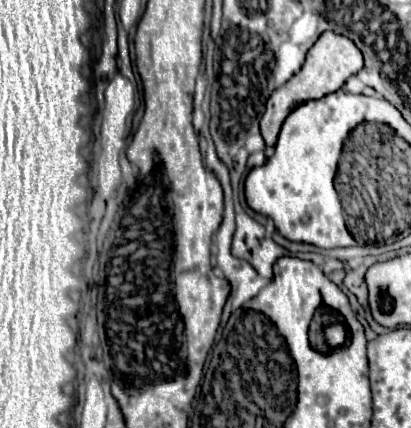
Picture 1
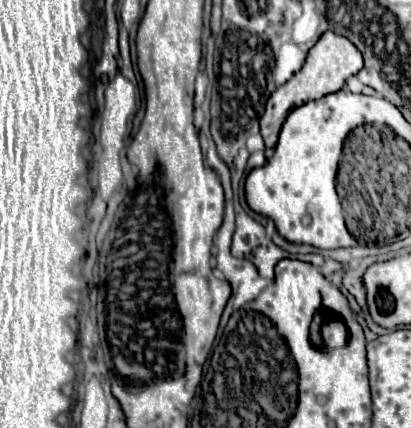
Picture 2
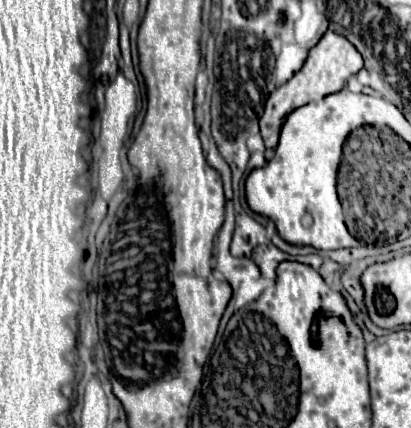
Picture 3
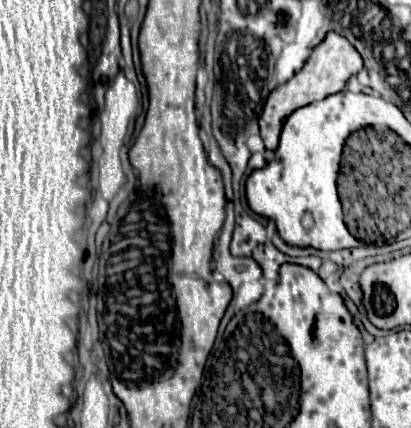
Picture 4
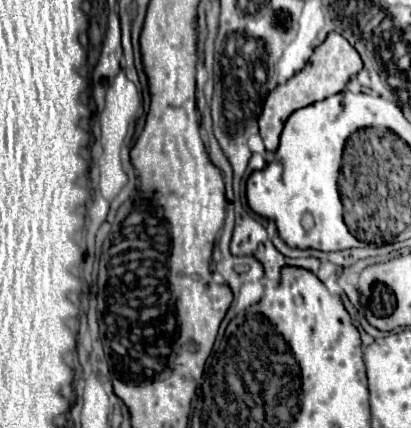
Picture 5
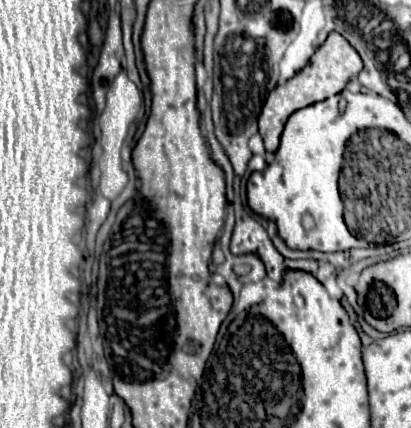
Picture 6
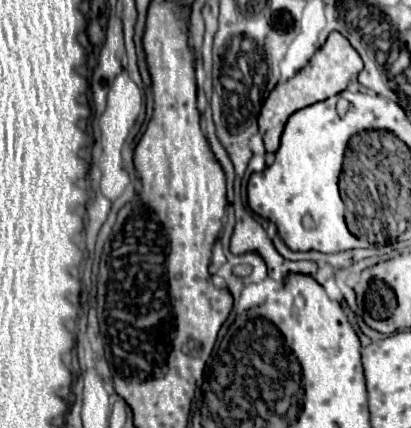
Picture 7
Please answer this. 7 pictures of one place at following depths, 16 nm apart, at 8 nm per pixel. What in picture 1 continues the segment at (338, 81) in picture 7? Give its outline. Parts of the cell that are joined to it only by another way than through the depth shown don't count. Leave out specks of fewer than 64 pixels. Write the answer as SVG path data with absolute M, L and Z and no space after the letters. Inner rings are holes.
M324 32L316 44L308 50L306 54L306 60L302 64L302 68L284 84L280 86L278 90L272 92L272 96L268 98L266 102L266 112L260 120L260 130L262 130L262 138L266 142L266 146L274 146L276 140L278 140L278 132L280 132L280 126L284 122L284 118L298 106L310 102L310 100L318 100L326 94L332 94L336 90L340 90L346 82L348 76L360 72L364 68L364 60L362 60L362 52L356 48L356 44L346 38L346 36L340 36L336 32Z

